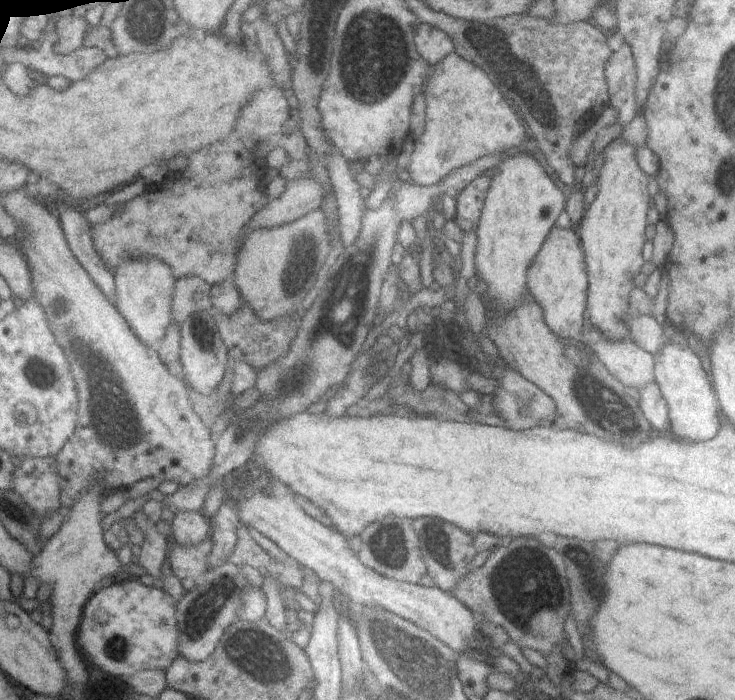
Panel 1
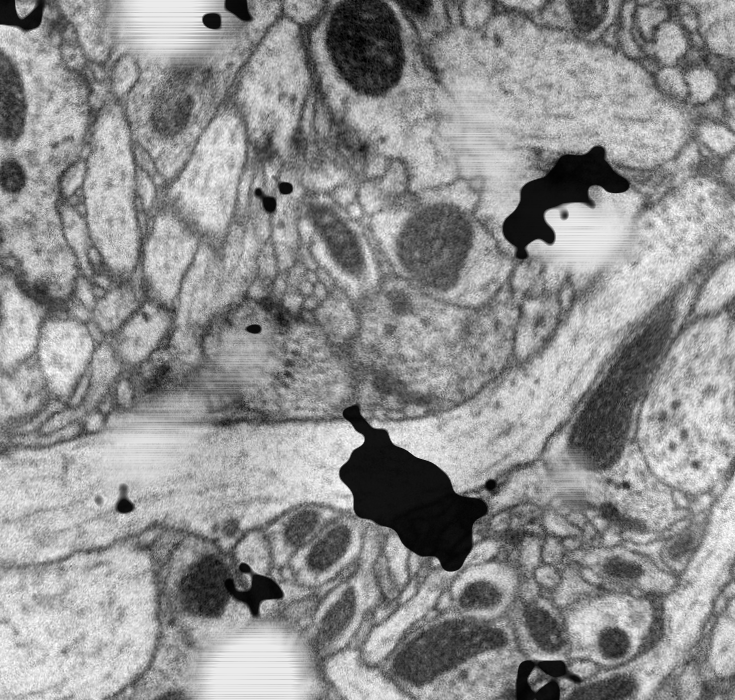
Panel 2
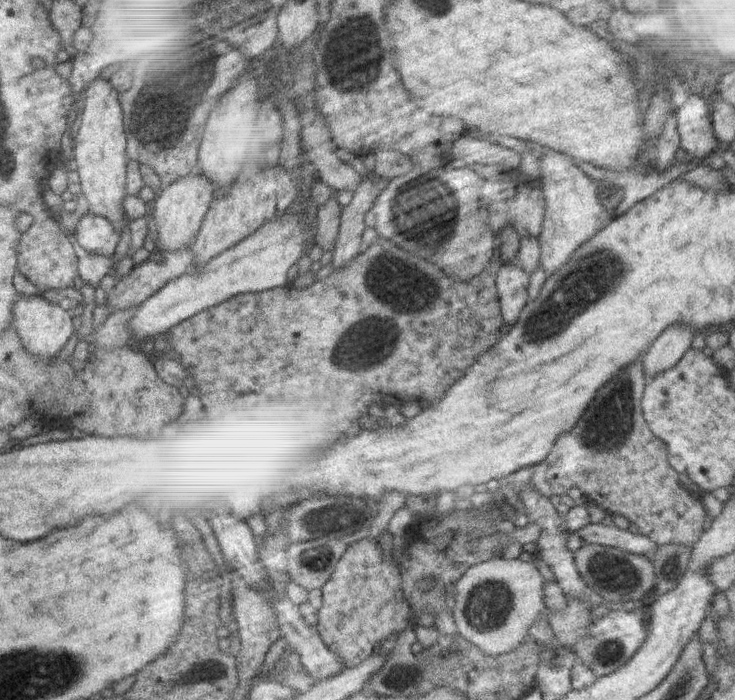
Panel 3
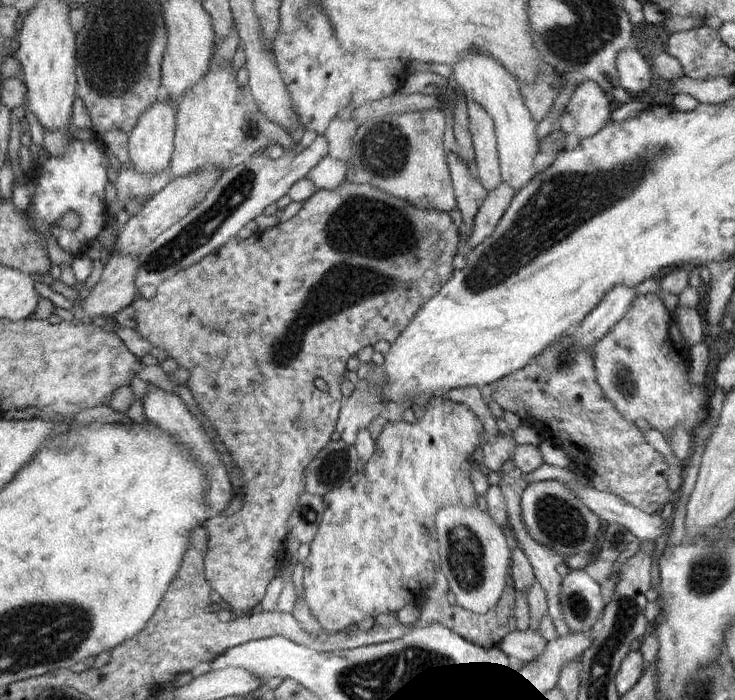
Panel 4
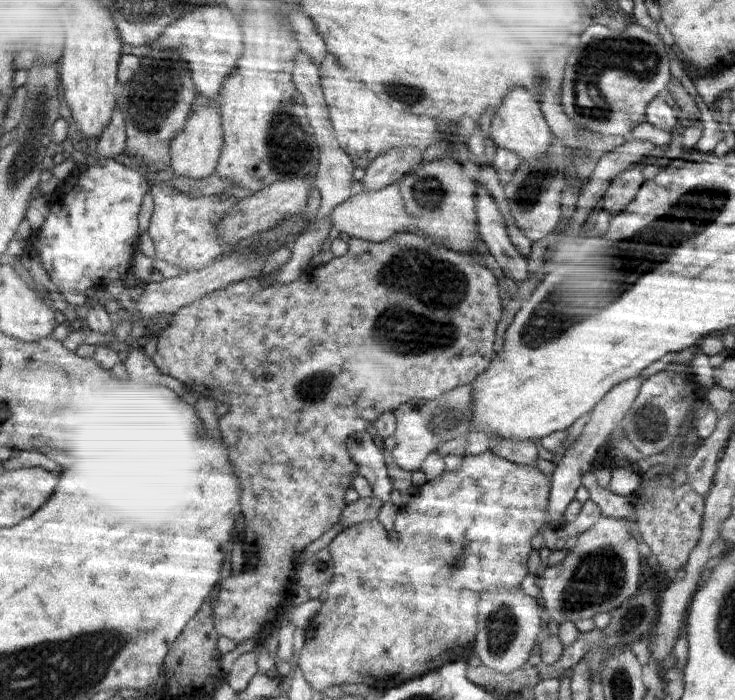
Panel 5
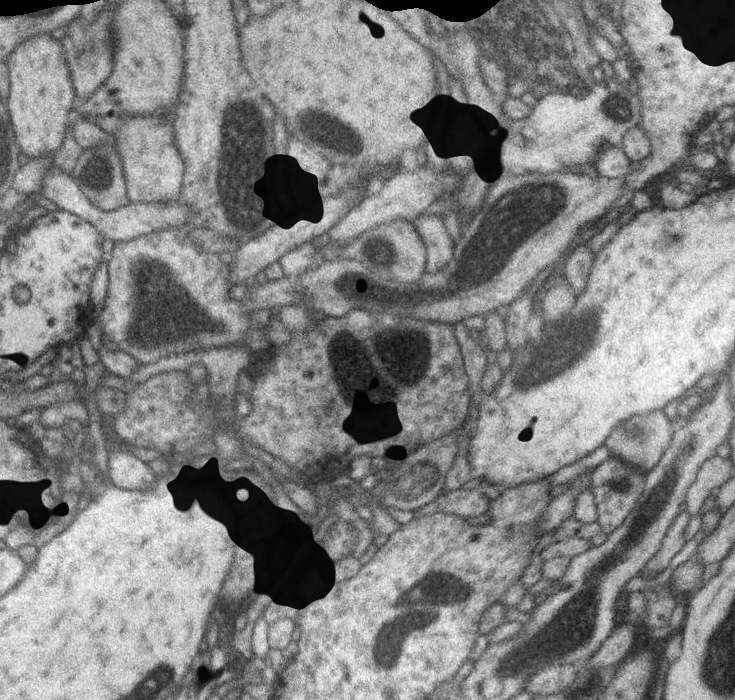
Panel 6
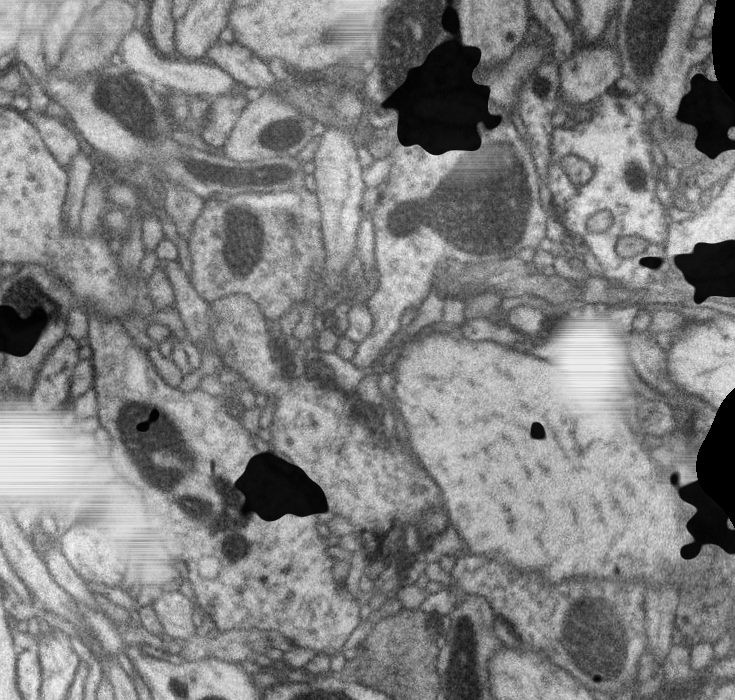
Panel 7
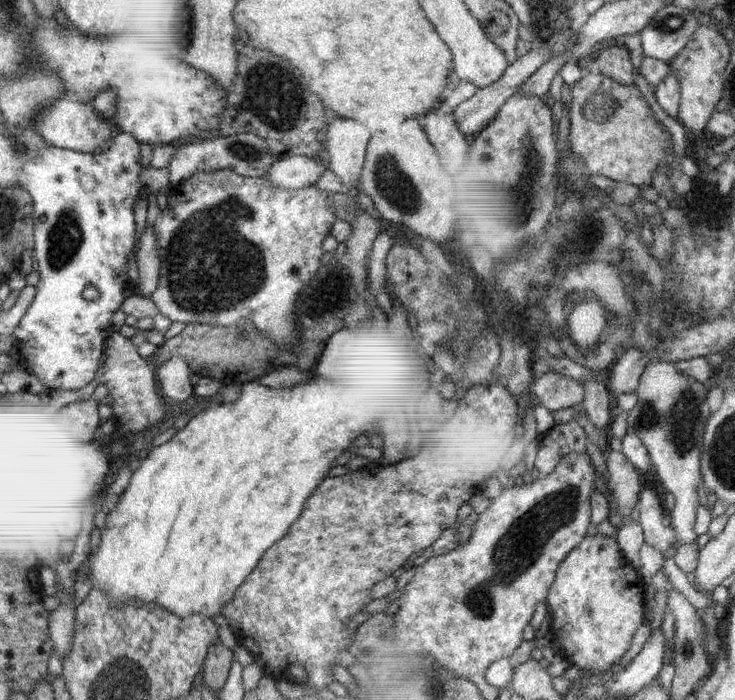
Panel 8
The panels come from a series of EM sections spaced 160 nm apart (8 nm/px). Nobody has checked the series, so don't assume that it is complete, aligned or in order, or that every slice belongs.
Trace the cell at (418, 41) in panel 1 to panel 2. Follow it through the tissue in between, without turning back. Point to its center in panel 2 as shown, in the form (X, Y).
(303, 4)

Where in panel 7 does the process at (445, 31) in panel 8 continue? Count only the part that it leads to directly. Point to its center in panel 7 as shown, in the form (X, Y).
(206, 14)

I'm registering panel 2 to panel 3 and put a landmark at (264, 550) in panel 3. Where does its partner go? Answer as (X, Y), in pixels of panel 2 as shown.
(263, 553)

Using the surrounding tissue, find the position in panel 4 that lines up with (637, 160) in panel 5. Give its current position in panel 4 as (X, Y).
(592, 101)

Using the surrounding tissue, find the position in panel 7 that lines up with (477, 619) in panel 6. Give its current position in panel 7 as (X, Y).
(143, 496)

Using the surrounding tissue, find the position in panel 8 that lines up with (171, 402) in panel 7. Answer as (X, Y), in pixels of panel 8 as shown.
(548, 483)

